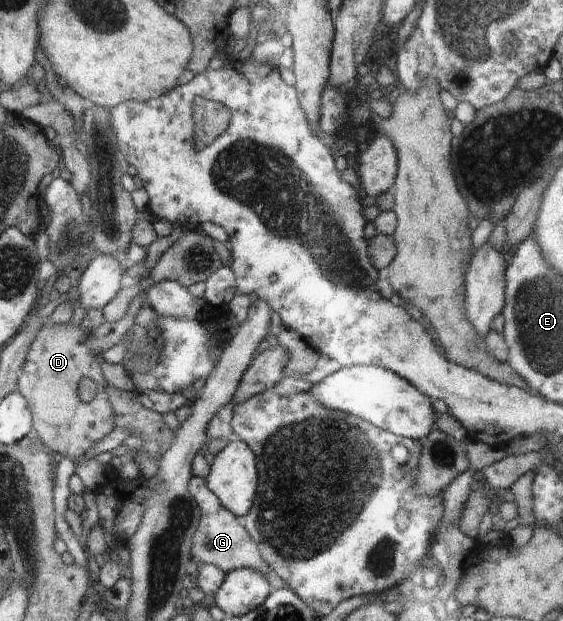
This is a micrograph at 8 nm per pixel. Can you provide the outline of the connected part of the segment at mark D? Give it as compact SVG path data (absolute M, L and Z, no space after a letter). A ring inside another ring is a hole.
M46 320L37 330L27 351L17 388L30 404L32 426L43 446L49 452L57 452L72 461L79 461L94 444L116 427L116 416L108 403L101 365L97 361L97 354L88 347L87 328L87 325ZM84 376L97 384L97 395L89 403L81 401L77 393L79 381Z

